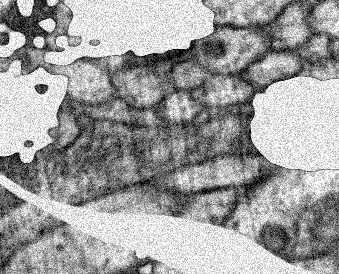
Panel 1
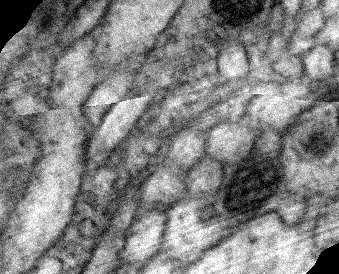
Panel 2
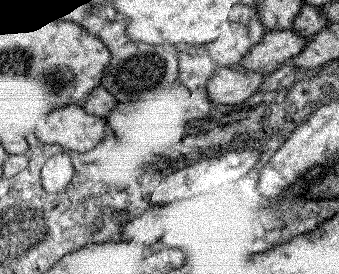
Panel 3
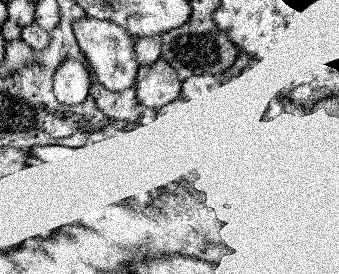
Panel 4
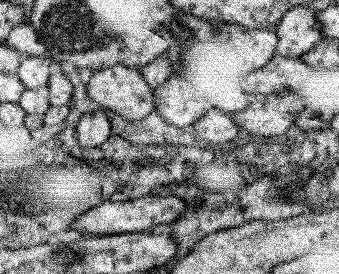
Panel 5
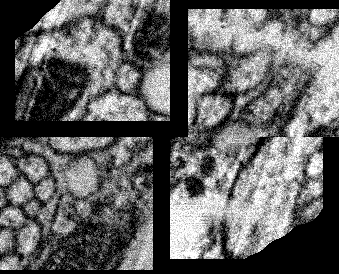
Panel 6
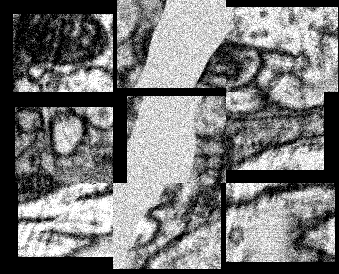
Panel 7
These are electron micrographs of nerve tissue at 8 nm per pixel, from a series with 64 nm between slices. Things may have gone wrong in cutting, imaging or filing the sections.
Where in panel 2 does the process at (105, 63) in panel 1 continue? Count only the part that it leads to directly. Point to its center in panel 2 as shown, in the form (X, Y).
(268, 144)

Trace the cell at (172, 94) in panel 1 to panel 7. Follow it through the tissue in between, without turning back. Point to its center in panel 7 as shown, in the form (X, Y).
(234, 99)

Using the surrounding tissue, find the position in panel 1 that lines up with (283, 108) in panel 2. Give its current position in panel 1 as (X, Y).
(85, 73)

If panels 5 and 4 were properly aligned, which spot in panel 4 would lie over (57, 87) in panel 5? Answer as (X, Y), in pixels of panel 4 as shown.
(53, 9)

